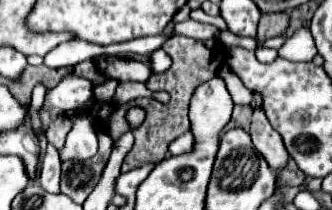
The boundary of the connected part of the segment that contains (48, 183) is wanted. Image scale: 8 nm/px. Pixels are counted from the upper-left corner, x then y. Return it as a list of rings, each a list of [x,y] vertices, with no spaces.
[[[49,144],[49,146],[47,146],[47,154],[45,154],[45,158],[43,158],[41,178],[39,178],[43,190],[57,194],[57,192],[59,192],[59,176],[61,176],[59,152]]]

